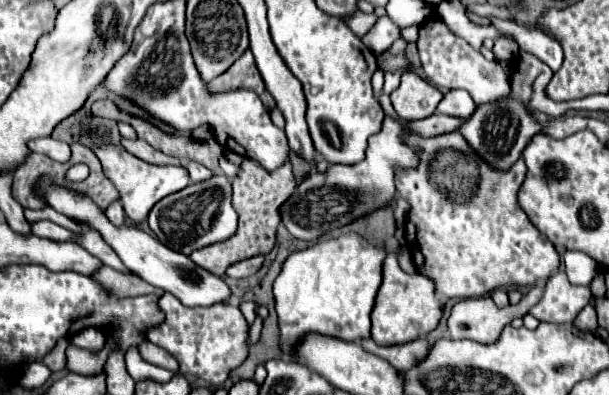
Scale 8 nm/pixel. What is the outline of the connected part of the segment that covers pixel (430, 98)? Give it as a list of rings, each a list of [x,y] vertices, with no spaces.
[[[406,71],[402,75],[400,87],[392,91],[390,99],[400,119],[416,121],[422,117],[430,117],[436,111],[442,93],[414,71]]]

